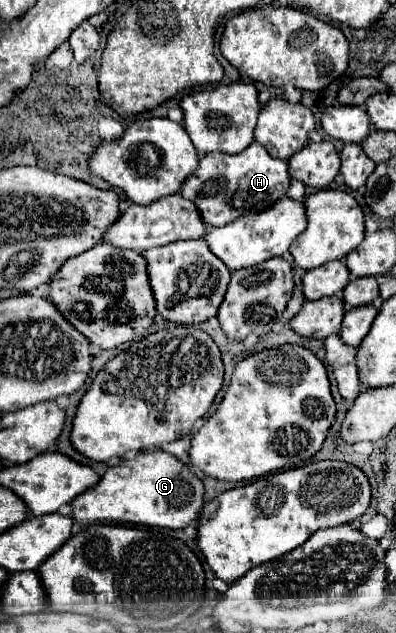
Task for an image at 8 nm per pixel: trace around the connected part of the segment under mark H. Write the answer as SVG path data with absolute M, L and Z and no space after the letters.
M253 143L237 155L207 153L199 161L199 169L183 183L181 195L197 205L207 225L223 227L227 223L233 223L241 215L261 213L269 209L275 201L287 195L289 185L289 165L281 159L271 157L267 149L263 149L263 145Z

